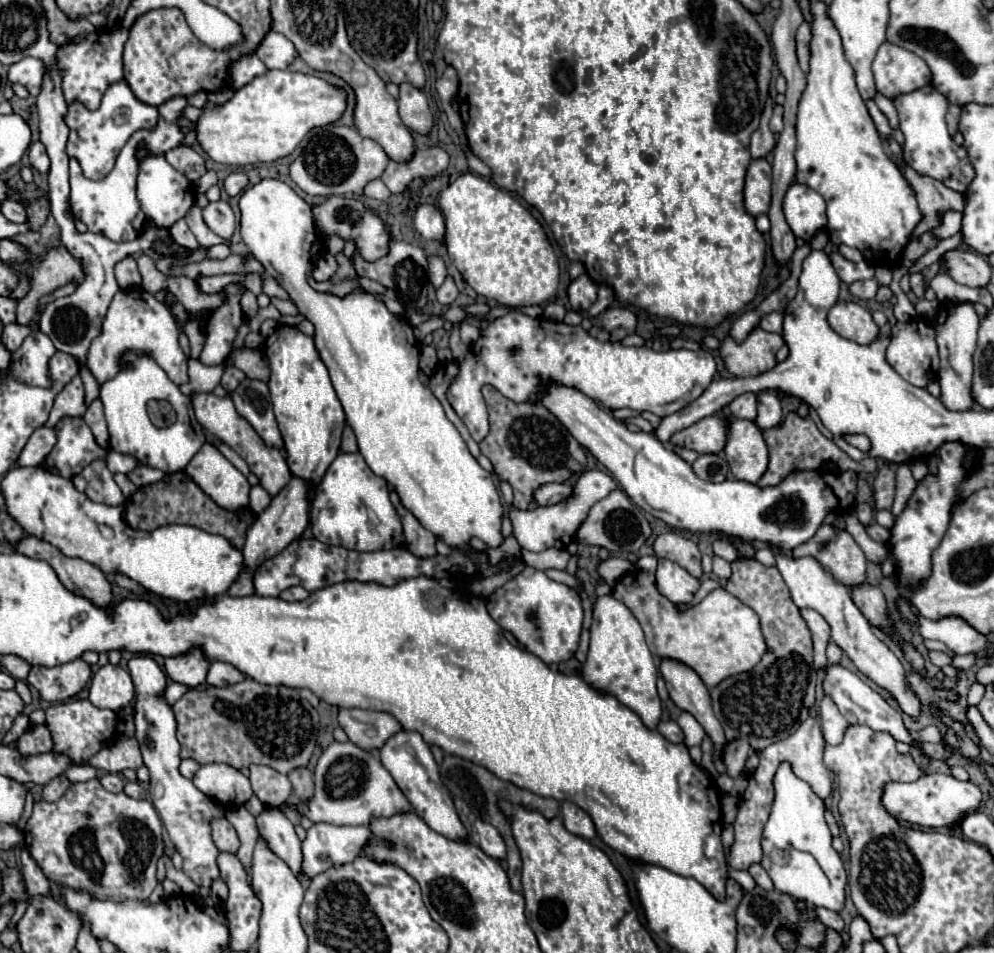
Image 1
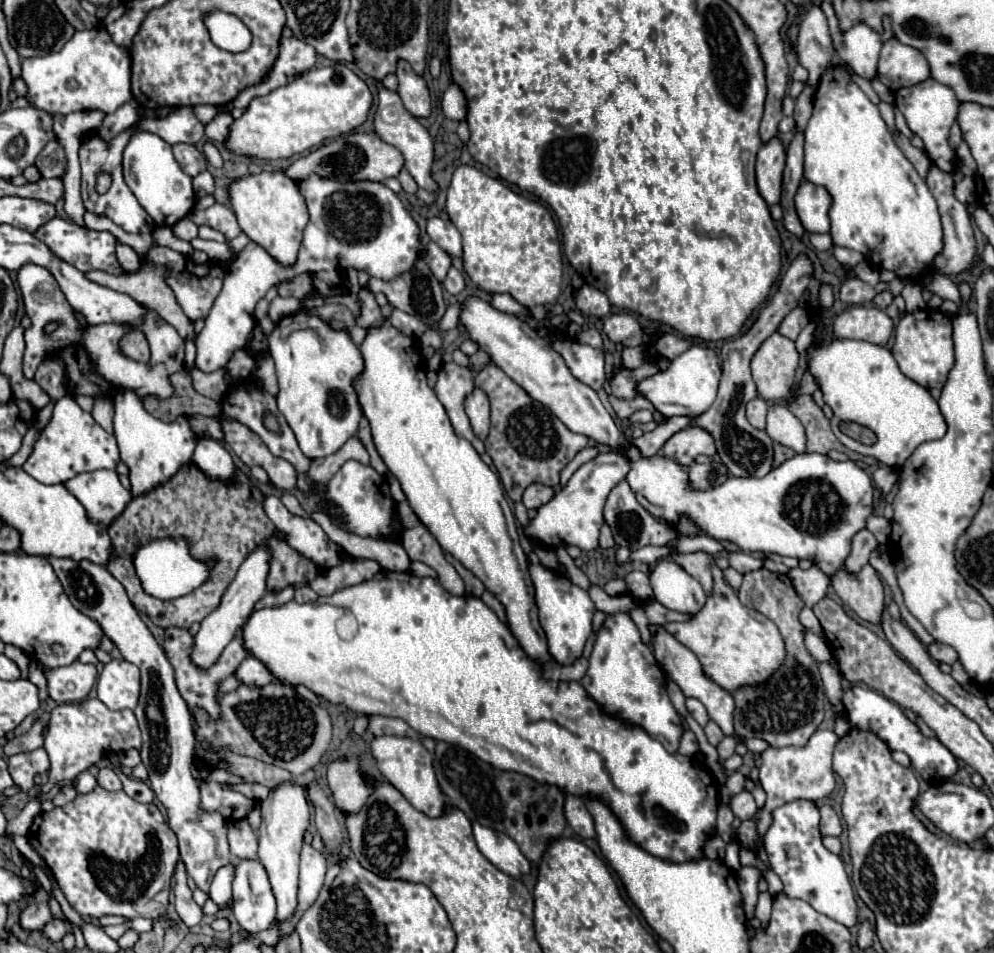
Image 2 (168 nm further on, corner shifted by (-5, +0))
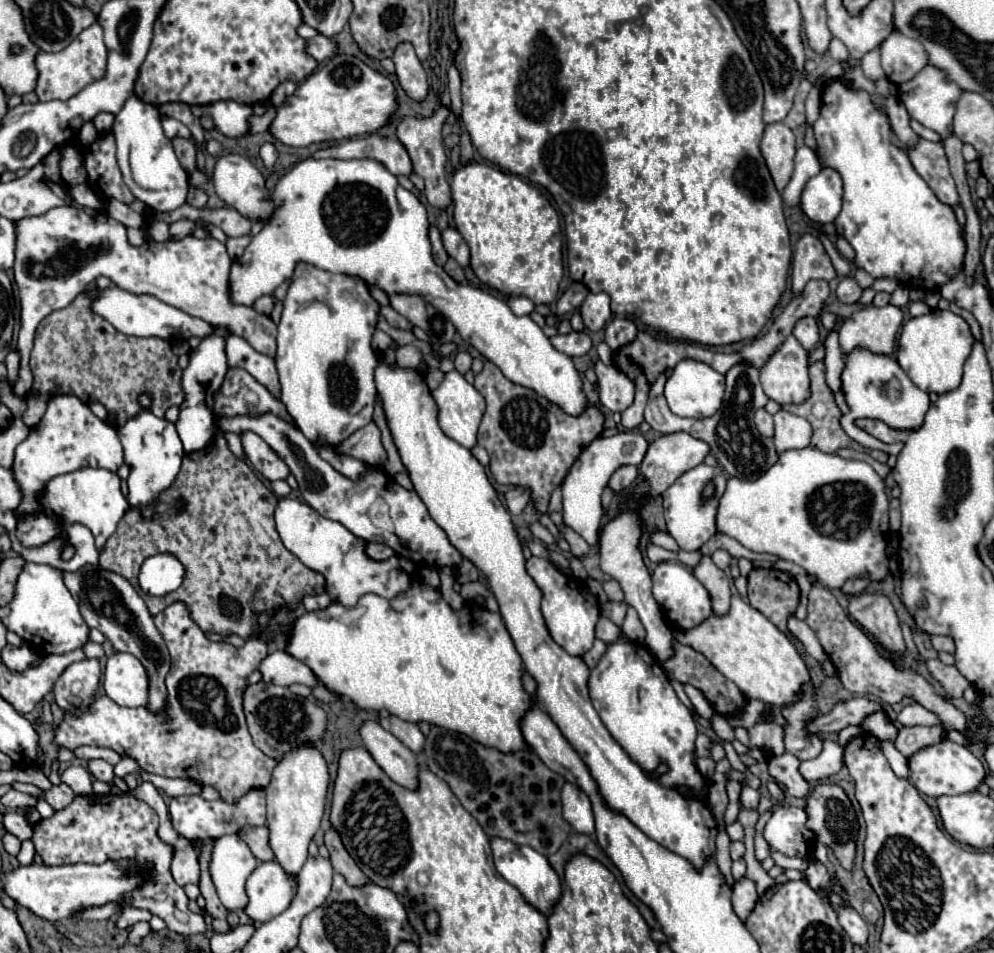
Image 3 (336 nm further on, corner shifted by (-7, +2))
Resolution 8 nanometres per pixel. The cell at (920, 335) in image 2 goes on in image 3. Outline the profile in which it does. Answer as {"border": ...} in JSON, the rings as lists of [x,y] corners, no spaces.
{"border":[[[935,309],[923,317],[913,317],[903,325],[897,363],[919,389],[923,389],[925,393],[933,391],[941,395],[957,389],[957,385],[961,383],[963,363],[973,349],[973,341],[975,337],[971,335],[971,329],[963,317],[955,315],[953,311]]]}

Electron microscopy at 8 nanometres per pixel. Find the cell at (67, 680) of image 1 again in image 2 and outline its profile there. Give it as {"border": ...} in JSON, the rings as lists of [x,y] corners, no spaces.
{"border":[[[75,661],[67,667],[57,669],[43,669],[49,685],[49,697],[57,703],[71,703],[83,701],[97,679],[95,665],[85,665]]]}

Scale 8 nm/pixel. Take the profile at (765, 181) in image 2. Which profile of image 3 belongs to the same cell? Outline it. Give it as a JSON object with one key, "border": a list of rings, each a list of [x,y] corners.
{"border":[[[777,121],[765,127],[761,139],[761,153],[767,161],[767,167],[779,191],[783,191],[791,179],[795,149],[797,149],[797,139],[785,123]]]}

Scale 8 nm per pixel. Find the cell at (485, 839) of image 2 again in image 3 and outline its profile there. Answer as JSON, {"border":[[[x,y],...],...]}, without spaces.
{"border":[[[491,839],[491,847],[493,847],[495,867],[503,875],[503,879],[515,885],[529,905],[547,915],[553,909],[553,905],[561,899],[561,879],[555,873],[555,869],[549,865],[547,857],[537,853],[535,849],[517,847],[511,841],[501,841],[501,839]]]}

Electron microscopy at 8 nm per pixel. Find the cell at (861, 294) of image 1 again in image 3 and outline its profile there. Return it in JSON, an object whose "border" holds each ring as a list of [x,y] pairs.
{"border":[[[845,277],[845,279],[839,281],[835,293],[837,293],[837,299],[839,299],[841,303],[857,303],[859,297],[861,297],[861,293],[863,293],[863,289],[855,283],[855,279]]]}

